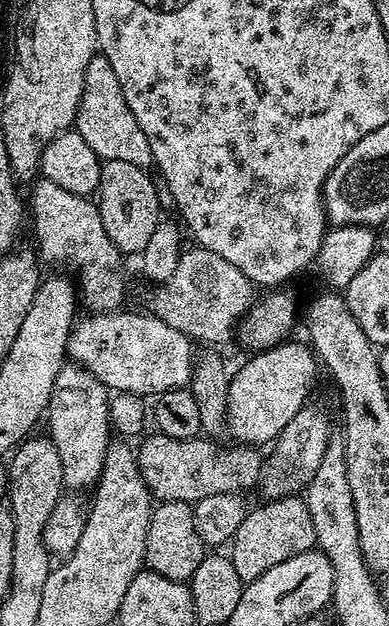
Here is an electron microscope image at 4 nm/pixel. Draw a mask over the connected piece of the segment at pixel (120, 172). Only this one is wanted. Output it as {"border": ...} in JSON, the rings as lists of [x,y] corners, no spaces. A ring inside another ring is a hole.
{"border":[[[125,160],[103,162],[97,205],[101,224],[105,224],[105,232],[119,249],[120,255],[139,256],[161,221],[160,204],[157,192],[154,191],[154,177],[148,171],[137,168],[137,164],[128,164]]]}

